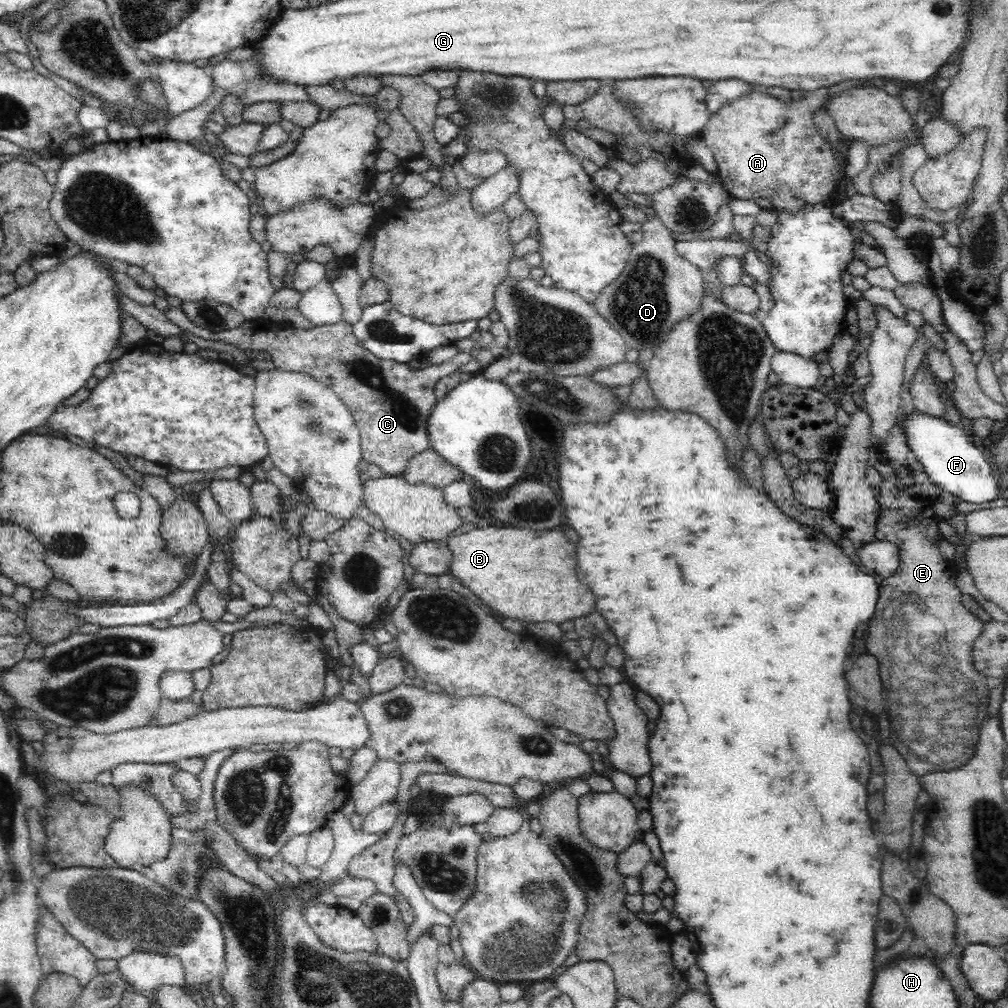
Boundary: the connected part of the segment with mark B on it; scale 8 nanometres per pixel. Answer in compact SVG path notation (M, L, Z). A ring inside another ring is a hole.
M479 526L470 532L447 538L446 541L420 543L414 546L408 560L416 573L422 572L428 576L451 573L460 580L462 586L469 588L482 602L490 604L504 616L512 616L528 624L560 624L578 616L586 616L594 610L594 594L588 590L588 586L578 582L574 566L564 566L576 564L576 548L558 530L534 532L522 528Z

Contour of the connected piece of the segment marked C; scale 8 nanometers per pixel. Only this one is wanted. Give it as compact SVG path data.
M169 306L164 313L174 325L180 327L186 333L201 336L206 340L224 341L234 345L234 348L240 348L244 351L268 352L275 366L275 372L306 373L314 380L327 386L348 407L353 416L354 422L360 431L361 458L368 463L379 466L383 475L402 476L408 461L420 451L431 446L431 439L428 438L427 422L430 420L432 409L435 408L435 404L438 402L434 394L435 384L440 378L459 371L461 366L473 359L470 352L459 351L454 358L442 364L429 364L422 370L413 371L407 364L382 360L366 350L359 339L356 338L354 330L352 330L352 324L346 322L346 319L340 319L340 322L331 325L313 325L312 328L305 330L295 328L284 320L274 322L262 316L259 319L245 320L239 327L232 328L232 330L222 330L222 332L216 333L194 324L181 307Z

